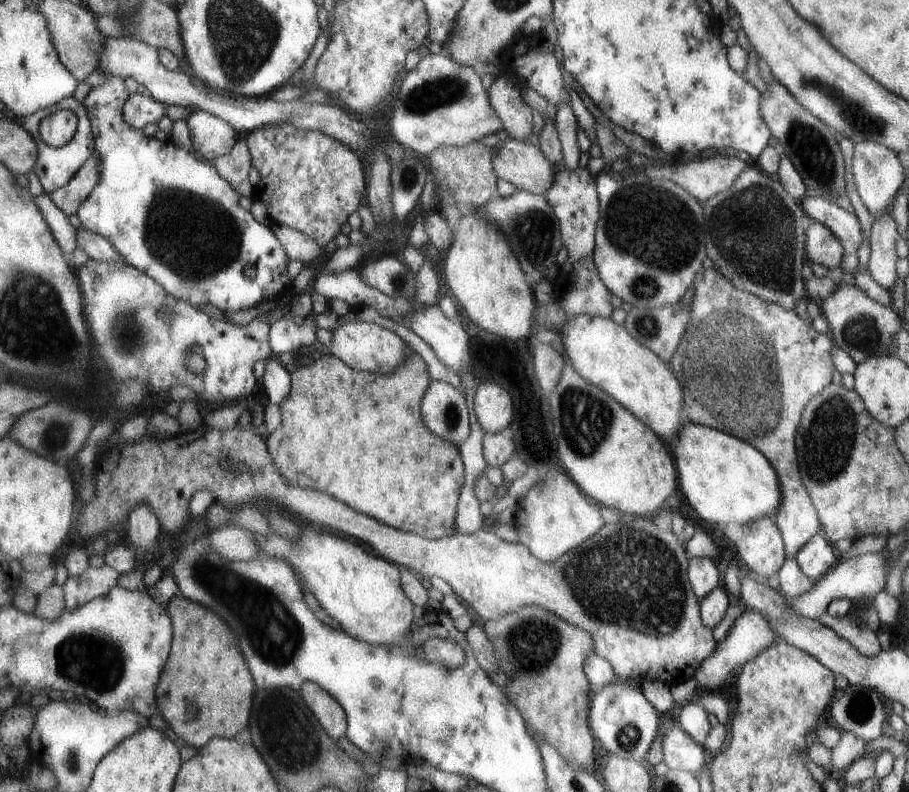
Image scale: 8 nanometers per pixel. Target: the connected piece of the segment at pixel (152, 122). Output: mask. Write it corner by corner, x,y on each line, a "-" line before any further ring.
135,93
124,109
124,118
136,130
152,131
166,115
166,104
153,96

